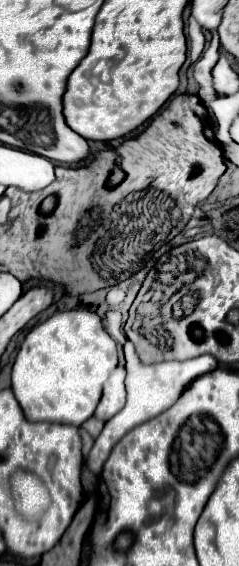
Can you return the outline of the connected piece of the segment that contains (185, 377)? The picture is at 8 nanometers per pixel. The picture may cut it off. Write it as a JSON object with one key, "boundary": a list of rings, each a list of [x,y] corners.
{"boundary":[[[128,340],[124,344],[124,354],[126,354],[126,370],[128,370],[128,376],[126,376],[126,392],[128,392],[128,400],[126,400],[126,406],[114,416],[110,418],[106,424],[104,424],[104,430],[100,432],[100,436],[96,438],[94,442],[94,448],[90,450],[88,454],[88,460],[86,460],[86,466],[90,468],[90,472],[94,474],[100,474],[102,472],[102,466],[106,462],[106,458],[110,456],[110,450],[120,442],[120,438],[124,434],[128,434],[132,428],[140,426],[142,422],[158,416],[160,412],[168,410],[176,400],[178,396],[184,392],[184,388],[198,376],[206,374],[206,372],[212,372],[218,364],[216,364],[216,358],[214,356],[198,356],[198,358],[192,358],[192,360],[170,360],[170,362],[160,362],[160,364],[142,364],[134,352],[134,346],[132,342]]]}

